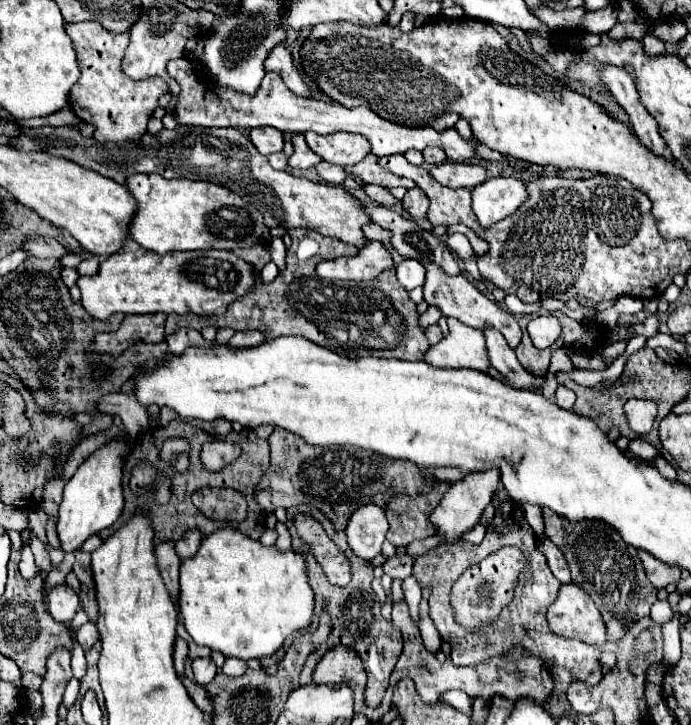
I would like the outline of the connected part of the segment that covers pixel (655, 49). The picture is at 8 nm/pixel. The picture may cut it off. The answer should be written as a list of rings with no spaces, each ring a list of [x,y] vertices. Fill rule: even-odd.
[[[646,32],[644,38],[642,38],[642,44],[646,48],[646,54],[650,56],[656,56],[656,54],[664,54],[664,42],[660,38],[656,38],[652,32]]]

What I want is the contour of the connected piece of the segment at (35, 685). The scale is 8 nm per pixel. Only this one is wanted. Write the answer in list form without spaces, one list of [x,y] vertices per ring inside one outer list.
[[[26,672],[22,674],[21,683],[26,691],[39,691],[42,677],[31,672]]]

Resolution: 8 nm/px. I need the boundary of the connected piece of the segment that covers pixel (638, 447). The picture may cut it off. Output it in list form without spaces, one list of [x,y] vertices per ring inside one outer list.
[[[636,438],[630,442],[630,454],[634,454],[636,458],[642,458],[642,460],[654,460],[660,456],[660,450],[656,446],[652,446],[650,442],[644,442],[642,438]]]

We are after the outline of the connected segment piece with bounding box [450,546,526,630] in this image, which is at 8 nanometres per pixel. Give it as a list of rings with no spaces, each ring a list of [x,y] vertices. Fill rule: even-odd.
[[[508,546],[508,548],[502,548],[494,554],[490,554],[488,558],[484,558],[482,562],[478,562],[476,566],[468,568],[453,585],[450,600],[451,605],[454,606],[454,612],[456,612],[456,621],[468,630],[474,630],[476,626],[480,624],[490,624],[498,618],[500,610],[504,606],[508,606],[514,598],[514,588],[518,584],[518,578],[520,578],[520,572],[526,564],[526,558],[524,554],[514,548],[514,546]],[[486,586],[490,596],[484,598],[480,594],[480,588]]]

